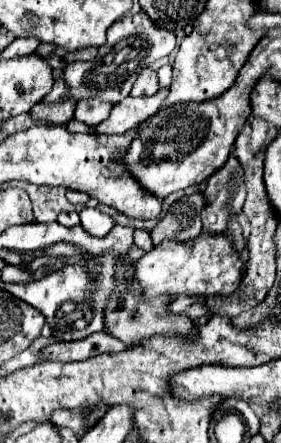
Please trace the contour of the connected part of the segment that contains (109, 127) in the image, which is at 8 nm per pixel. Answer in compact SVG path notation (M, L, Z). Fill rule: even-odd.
M161 88L157 94L153 94L151 98L125 98L125 102L115 104L111 110L111 116L107 120L103 120L101 124L93 126L91 132L93 134L125 134L127 130L135 128L141 120L153 116L159 108L161 102L165 102L169 88Z

